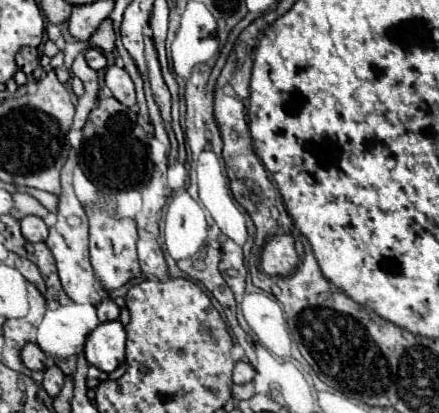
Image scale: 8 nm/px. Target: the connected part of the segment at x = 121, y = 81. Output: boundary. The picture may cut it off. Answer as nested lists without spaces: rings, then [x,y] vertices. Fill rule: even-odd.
[[[109,65],[105,73],[105,83],[111,89],[113,97],[127,107],[135,107],[135,89],[129,73],[117,65]]]

